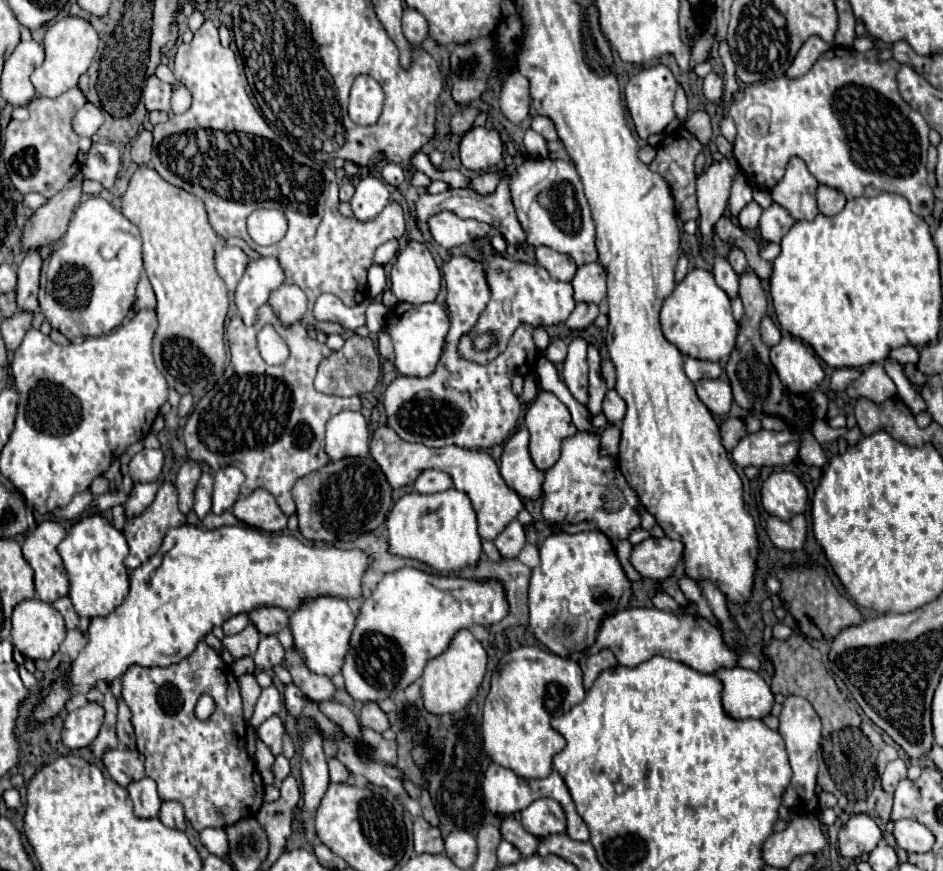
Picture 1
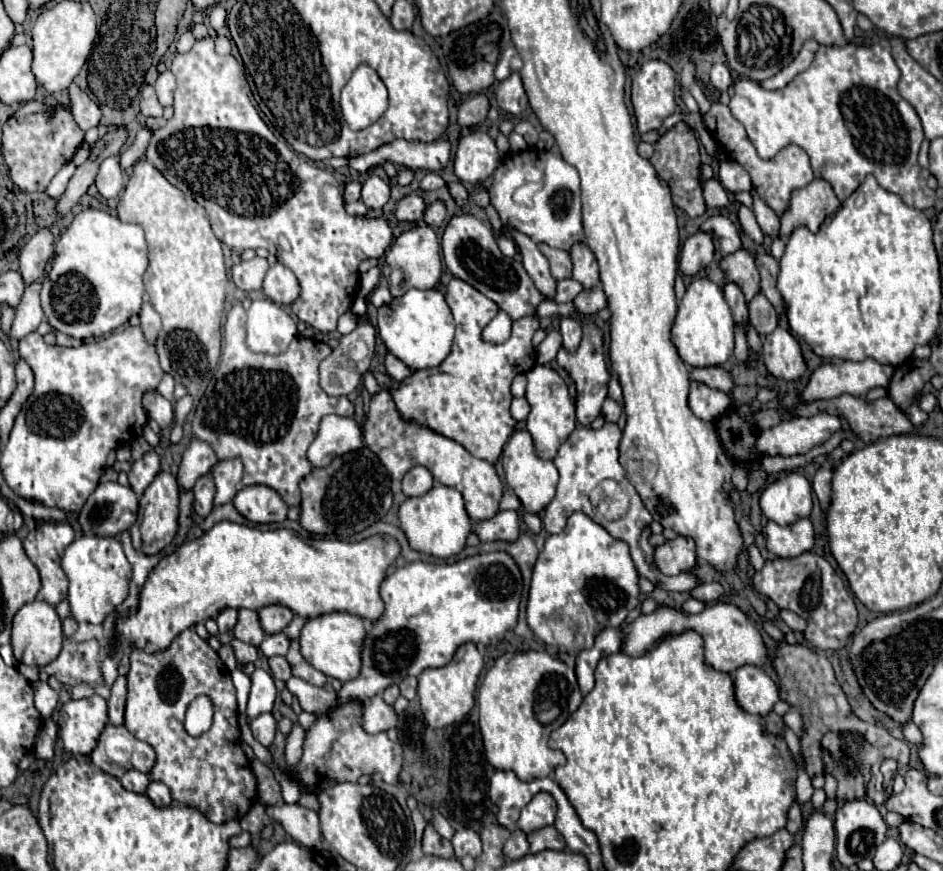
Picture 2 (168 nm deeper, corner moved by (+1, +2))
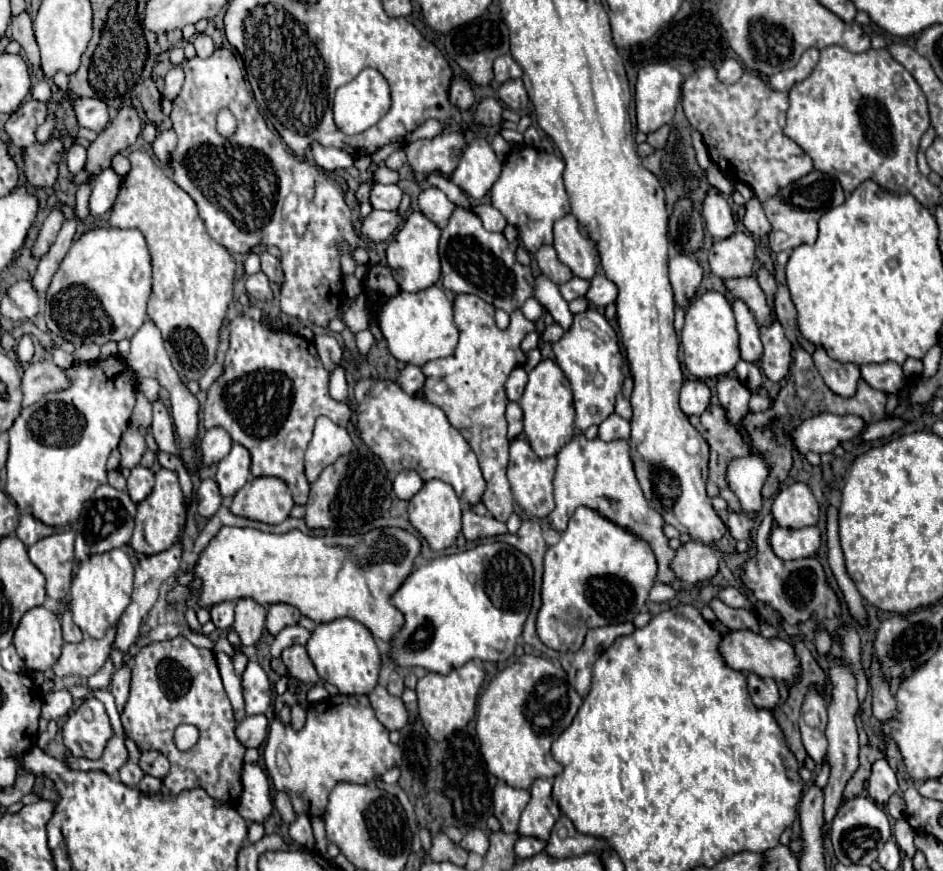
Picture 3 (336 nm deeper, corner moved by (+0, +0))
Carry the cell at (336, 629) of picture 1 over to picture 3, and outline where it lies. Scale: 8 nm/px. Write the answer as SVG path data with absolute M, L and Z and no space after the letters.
M337 618L333 622L317 624L305 648L319 678L335 684L341 694L369 694L375 688L381 670L381 654L371 632L361 622Z

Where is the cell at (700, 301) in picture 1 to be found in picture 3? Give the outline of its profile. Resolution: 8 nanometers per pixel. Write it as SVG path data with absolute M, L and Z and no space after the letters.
M709 290L695 298L685 312L685 326L681 330L683 362L695 378L717 378L729 374L739 362L739 336L735 330L735 318L731 304L721 292Z

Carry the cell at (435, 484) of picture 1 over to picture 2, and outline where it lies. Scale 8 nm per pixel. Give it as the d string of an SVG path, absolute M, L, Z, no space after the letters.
M414 466L406 472L406 476L402 478L402 492L406 496L418 496L418 494L426 494L426 490L430 490L430 486L434 484L432 474L424 468L424 466Z

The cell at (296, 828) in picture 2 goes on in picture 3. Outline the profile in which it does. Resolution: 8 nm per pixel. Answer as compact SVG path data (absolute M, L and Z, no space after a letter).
M257 764L243 766L243 776L241 776L243 792L237 802L237 812L247 822L265 820L271 814L271 802L269 794L263 790L263 780L267 780L267 774Z

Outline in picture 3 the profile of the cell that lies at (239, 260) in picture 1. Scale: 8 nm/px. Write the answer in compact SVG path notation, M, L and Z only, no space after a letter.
M257 272L257 274L251 274L245 278L245 288L247 288L247 294L253 298L253 300L269 300L271 298L271 288L269 288L269 280L263 272Z

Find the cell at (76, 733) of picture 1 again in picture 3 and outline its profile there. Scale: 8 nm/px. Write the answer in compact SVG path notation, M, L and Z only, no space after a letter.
M89 696L63 726L63 742L75 758L99 758L113 730L103 704Z

